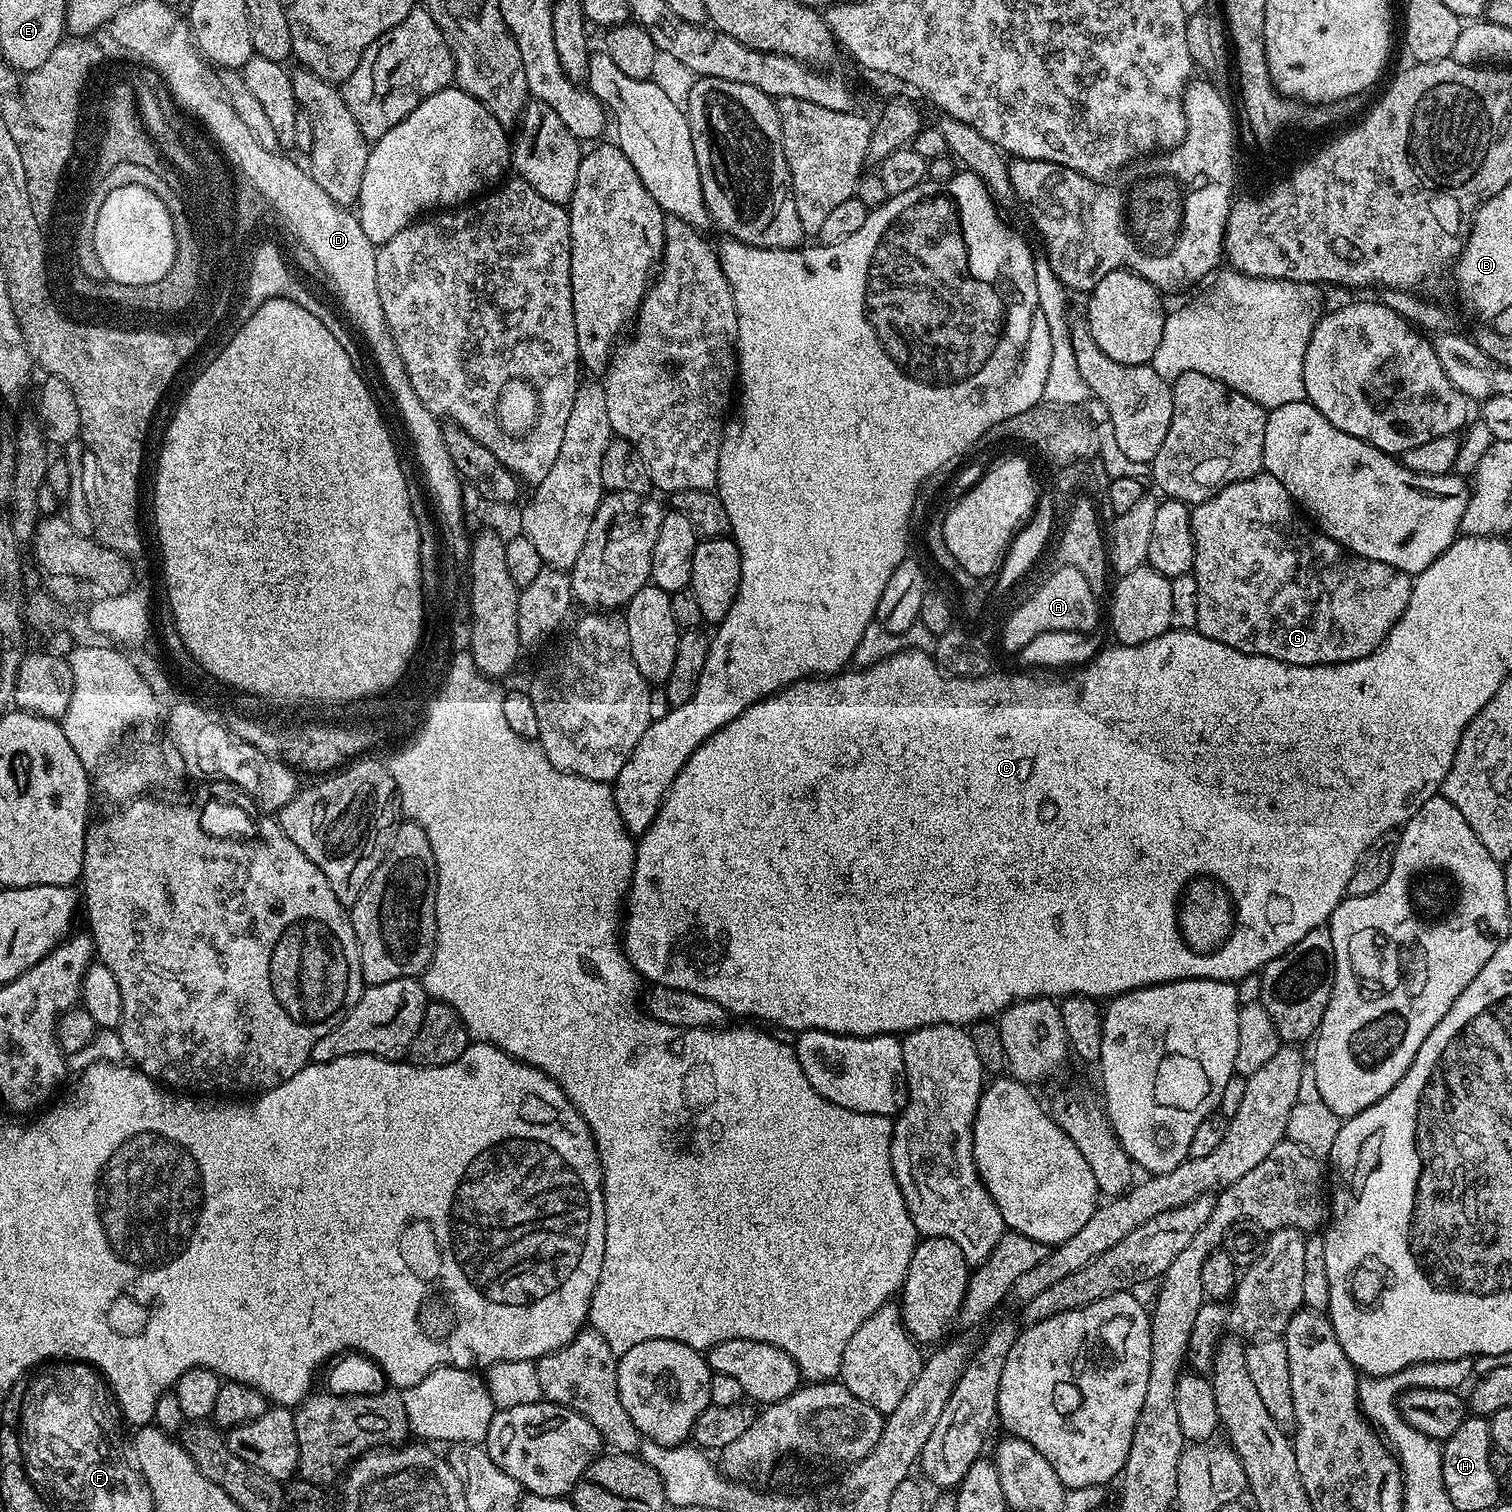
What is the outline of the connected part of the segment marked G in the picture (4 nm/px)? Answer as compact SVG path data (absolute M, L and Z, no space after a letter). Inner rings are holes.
M1263 470L1256 476L1228 484L1218 494L1214 494L1206 502L1192 508L1192 533L1194 534L1194 562L1192 577L1198 582L1198 622L1195 631L1202 633L1214 642L1222 642L1231 648L1242 650L1246 654L1274 658L1278 662L1297 664L1298 666L1314 666L1315 664L1345 664L1358 658L1366 658L1390 634L1390 630L1402 618L1406 606L1410 602L1413 577L1397 568L1386 566L1382 562L1368 560L1365 556L1353 556L1336 540L1325 536L1317 530L1301 513L1291 494L1270 473Z

